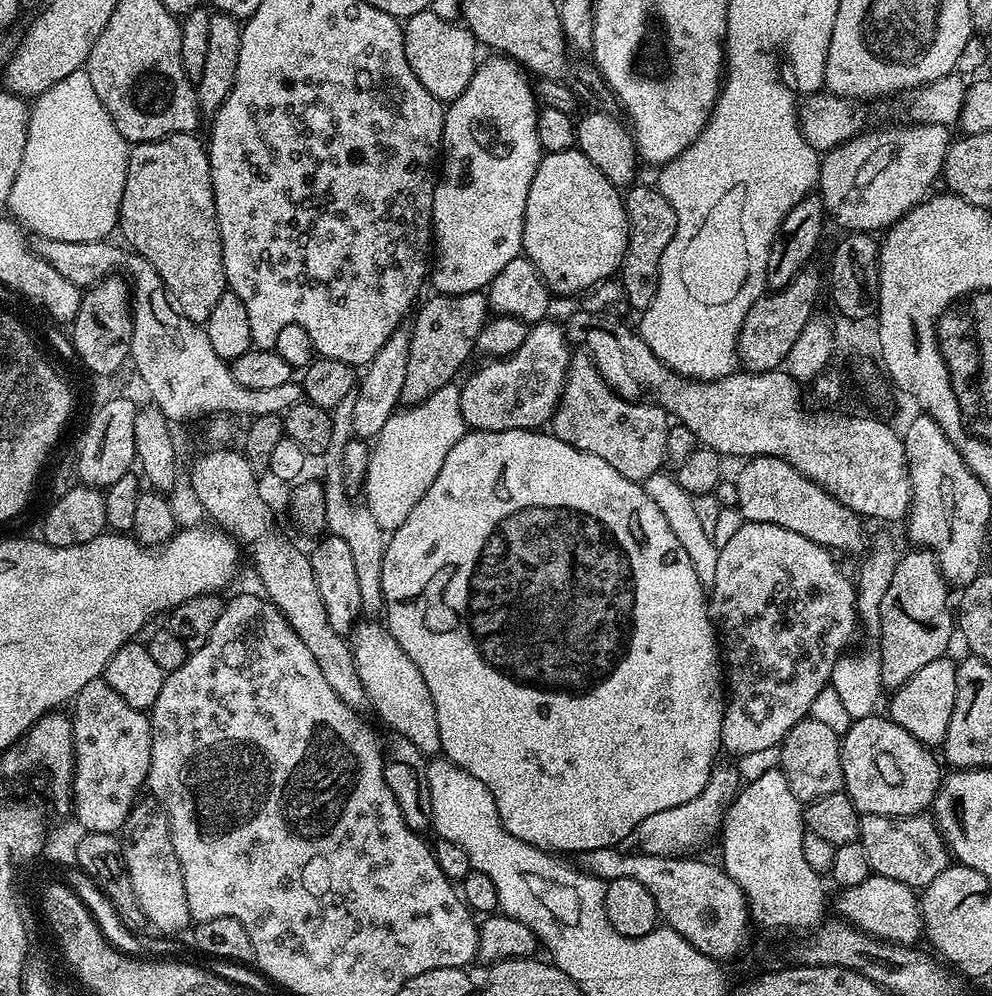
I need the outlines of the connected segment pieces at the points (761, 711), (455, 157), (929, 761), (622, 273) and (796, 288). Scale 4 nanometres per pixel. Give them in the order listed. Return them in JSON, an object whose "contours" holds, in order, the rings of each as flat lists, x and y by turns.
{"contours":[[[744,522,741,528,732,532,732,537,725,544,719,545,718,567,714,577,714,586,707,597,709,613,722,633,724,647,724,662,728,679,728,699,725,703,722,734,720,735,721,749,734,756,752,756,770,748,775,749,785,734,805,719,813,706,814,698,830,684,831,673,835,661,845,655,848,643,856,636,858,621,856,615,856,585,842,569,836,565,837,557,821,544,810,542,810,538,802,538,794,530,786,530,770,522]],[[503,54,489,55,489,60,481,59,476,66,476,73,470,78,466,90,460,97,447,105,444,113,444,139,442,141,442,167,438,172,434,202,432,203,432,234,434,237,434,263,430,268,430,284,441,296,484,292,492,279,506,267,515,256,521,255,524,247,524,211,526,194,530,194,530,182,534,182,534,170,538,170,542,149,538,140,538,97,534,91,529,73,511,56]],[[873,714,853,720,840,742,843,791,862,814,919,816,927,813,936,800,942,779,941,761,938,756,936,761,932,752,935,751,929,745,918,742,914,734,906,734,887,715]],[[637,182,627,189,624,196,624,209,628,215,628,245,624,261,620,264,618,279,624,288,624,298,629,309,643,310,654,302,654,294,660,290,660,263,662,254,666,254,666,246,670,246,670,238,674,238,678,226,678,214,674,214,674,206,660,193,659,188,651,183]],[[805,266,785,288,769,291,758,298,754,306,750,306,750,314,746,314,746,322,742,322,740,331,740,347,738,360,749,372,774,372,787,361,790,346,800,340,804,327,814,319,812,312,816,308,816,299,822,292,822,276]]]}

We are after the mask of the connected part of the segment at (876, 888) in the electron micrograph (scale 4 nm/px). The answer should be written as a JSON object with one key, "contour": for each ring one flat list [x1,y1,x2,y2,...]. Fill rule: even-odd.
{"contour":[[869,874,866,882,858,886,840,888,836,896,835,915,839,919,848,921,861,928,867,936,875,936,878,940,888,940,891,944,903,944,912,946,917,943,916,939,921,939,924,919,920,916,920,898,917,889,906,886,902,882,894,882,894,878]]}

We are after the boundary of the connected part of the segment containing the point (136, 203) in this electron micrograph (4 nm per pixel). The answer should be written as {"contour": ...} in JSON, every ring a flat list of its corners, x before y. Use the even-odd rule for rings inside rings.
{"contour":[[175,132,173,136,163,136,161,140,132,144,129,147,118,232,124,235,123,243,130,246,131,251,146,258,146,262,158,270,180,312,186,314,190,322,203,326,210,318,210,310,214,310,218,298,222,298,228,283,222,266,222,242,216,221,208,150,205,141,198,137,190,132]]}

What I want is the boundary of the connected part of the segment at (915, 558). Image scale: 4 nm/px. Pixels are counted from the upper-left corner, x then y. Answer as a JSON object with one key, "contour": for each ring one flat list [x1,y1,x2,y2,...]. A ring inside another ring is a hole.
{"contour":[[912,550,899,557,894,578,887,593,883,595,881,606,881,626,878,633,881,662,881,682,888,690,895,690,922,666,934,662,949,650,948,643,954,636,954,608,948,605,950,585,940,573,940,563,936,555,927,550]]}

